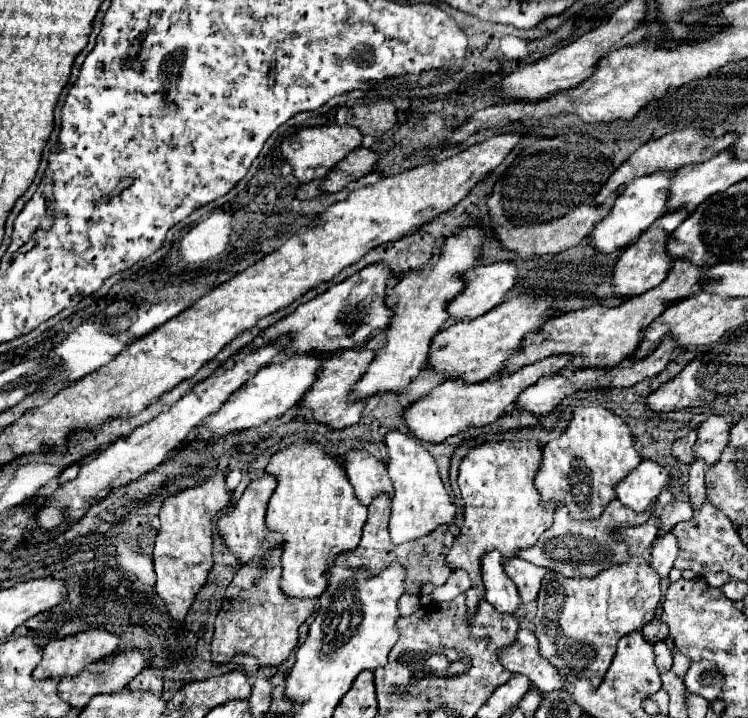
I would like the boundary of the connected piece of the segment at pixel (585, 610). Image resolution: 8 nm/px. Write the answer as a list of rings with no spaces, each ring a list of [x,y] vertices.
[[[657,516],[647,524],[635,528],[621,528],[615,534],[629,546],[631,560],[627,566],[613,566],[597,578],[571,578],[561,580],[559,574],[549,574],[537,598],[539,610],[535,616],[535,636],[541,644],[541,654],[559,668],[565,678],[585,678],[599,686],[617,650],[617,642],[643,628],[661,600],[659,578],[653,574],[647,550],[657,538]]]

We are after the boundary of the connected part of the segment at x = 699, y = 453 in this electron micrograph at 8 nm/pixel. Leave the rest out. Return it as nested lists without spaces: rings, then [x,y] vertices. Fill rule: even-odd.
[[[709,416],[707,422],[699,426],[697,442],[693,444],[693,456],[705,460],[707,466],[713,466],[719,460],[729,440],[729,430],[731,430],[731,424],[727,422],[727,418]]]

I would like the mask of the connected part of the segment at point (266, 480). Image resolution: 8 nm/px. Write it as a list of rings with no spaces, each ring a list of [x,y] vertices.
[[[265,474],[259,480],[253,480],[245,488],[245,492],[237,500],[237,504],[231,510],[223,512],[223,516],[219,518],[217,530],[219,530],[219,534],[221,534],[221,538],[223,538],[225,546],[227,546],[227,550],[231,554],[235,554],[235,558],[237,558],[237,562],[241,566],[243,564],[249,564],[249,562],[261,566],[261,560],[263,560],[265,552],[271,550],[273,546],[279,546],[281,544],[281,534],[269,534],[269,530],[265,530],[265,506],[269,502],[275,486],[277,486],[277,482],[269,474]]]

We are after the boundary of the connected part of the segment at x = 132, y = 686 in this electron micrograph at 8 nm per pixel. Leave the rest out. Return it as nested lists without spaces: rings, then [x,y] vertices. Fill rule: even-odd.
[[[143,670],[129,682],[129,690],[145,690],[145,692],[163,692],[163,680],[159,678],[159,670]]]

